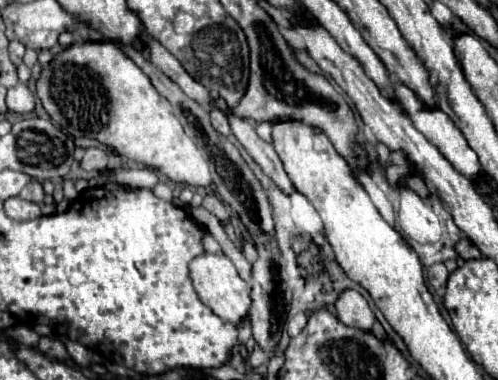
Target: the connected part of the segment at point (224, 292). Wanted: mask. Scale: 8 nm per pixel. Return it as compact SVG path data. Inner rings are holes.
M202 253L198 257L194 257L188 265L188 271L190 271L190 281L200 297L200 301L210 307L218 317L226 319L226 321L232 321L234 325L238 325L244 317L248 317L248 311L250 311L250 287L248 283L244 283L232 261L224 255L210 255L210 253Z

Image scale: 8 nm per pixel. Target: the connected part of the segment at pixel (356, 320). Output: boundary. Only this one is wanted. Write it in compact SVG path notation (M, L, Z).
M344 291L336 301L336 313L340 323L348 327L358 327L370 331L374 323L374 313L370 311L366 299L356 291Z

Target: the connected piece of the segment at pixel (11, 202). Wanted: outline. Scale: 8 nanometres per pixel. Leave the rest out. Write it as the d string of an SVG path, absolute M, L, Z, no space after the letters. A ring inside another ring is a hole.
M10 197L4 201L4 211L10 219L14 221L24 221L24 219L36 219L40 217L40 207L34 201L24 201L20 197Z

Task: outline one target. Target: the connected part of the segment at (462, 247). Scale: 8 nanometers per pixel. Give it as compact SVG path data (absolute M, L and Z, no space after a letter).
M462 239L462 241L458 241L456 243L456 253L462 257L462 259L480 259L482 257L482 253L478 251L478 247L472 243L472 241L468 241L468 239Z

